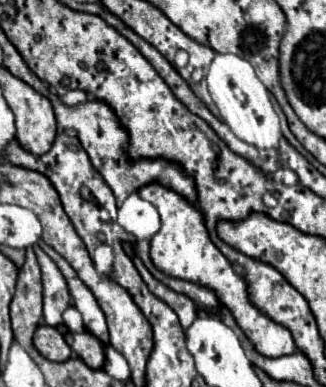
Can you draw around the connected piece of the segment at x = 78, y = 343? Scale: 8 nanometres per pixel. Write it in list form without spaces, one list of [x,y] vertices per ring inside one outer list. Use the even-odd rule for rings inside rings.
[[[68,332],[64,338],[68,346],[86,362],[86,366],[90,366],[92,370],[104,368],[106,354],[104,354],[104,344],[98,338],[94,338],[90,332],[80,332],[80,334]]]

